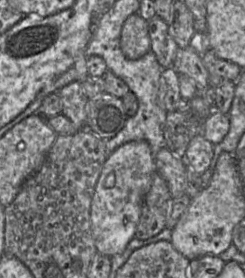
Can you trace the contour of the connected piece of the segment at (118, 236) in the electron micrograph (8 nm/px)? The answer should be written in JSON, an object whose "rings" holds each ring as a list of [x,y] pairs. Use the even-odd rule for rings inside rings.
{"rings":[[[131,141],[110,154],[103,166],[91,201],[90,220],[97,252],[112,257],[121,254],[135,237],[142,203],[156,173],[155,158],[147,141]],[[114,173],[115,185],[106,188],[105,178]]]}

